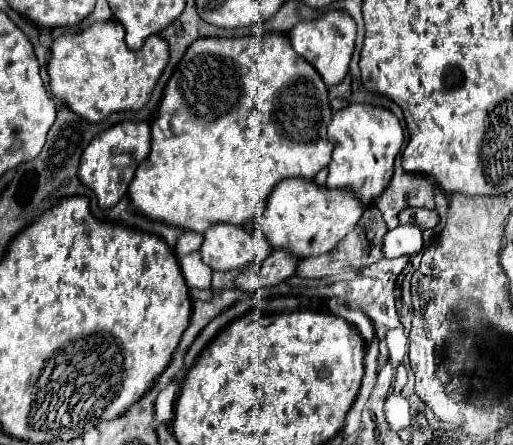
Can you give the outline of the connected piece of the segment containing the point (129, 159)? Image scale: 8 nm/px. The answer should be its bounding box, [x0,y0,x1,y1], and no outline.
[79,121,151,209]

